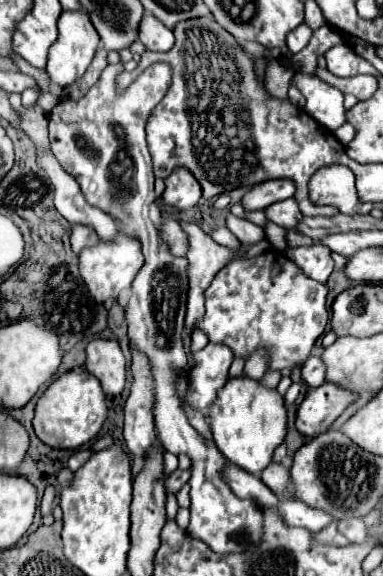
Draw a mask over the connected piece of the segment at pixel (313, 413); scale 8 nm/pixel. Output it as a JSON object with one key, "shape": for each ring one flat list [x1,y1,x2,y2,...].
{"shape":[[323,383,315,389,309,389,297,409,295,427,307,437,315,437,327,431,331,423,359,399,361,393,345,389,337,383]]}

